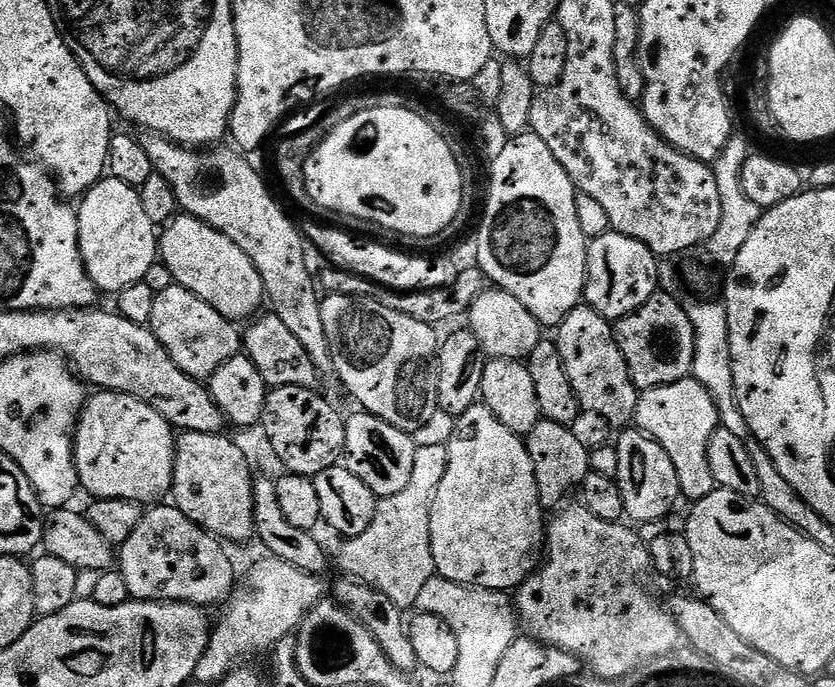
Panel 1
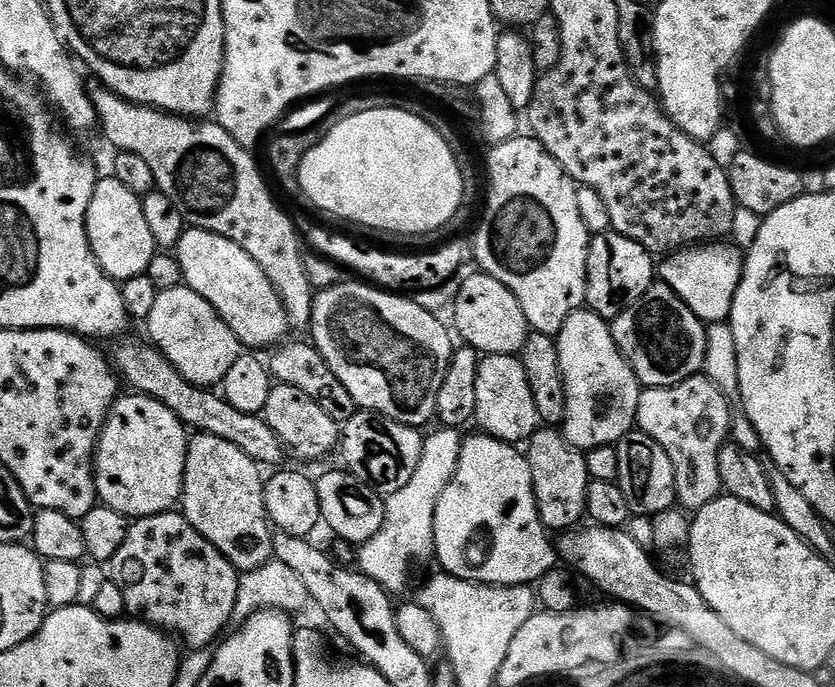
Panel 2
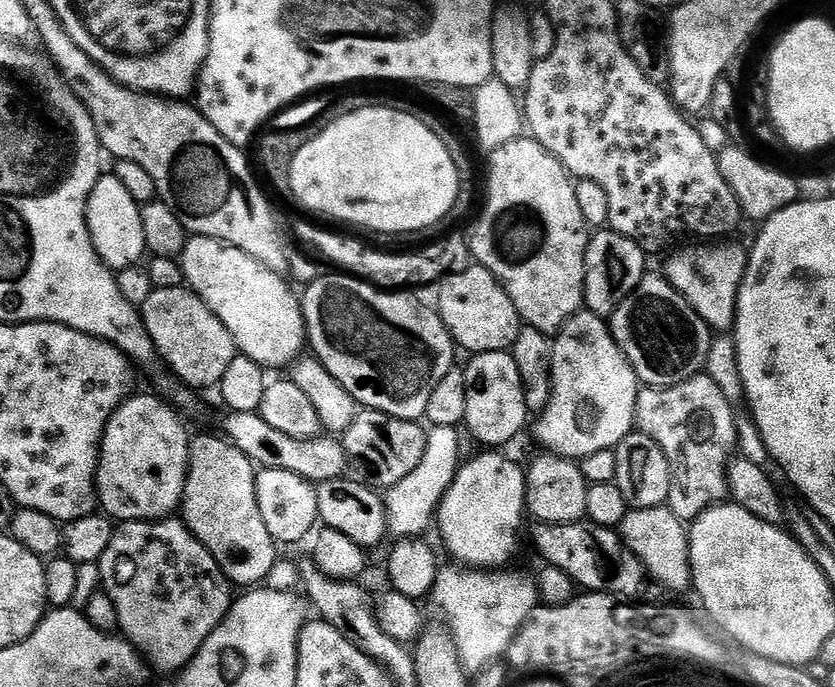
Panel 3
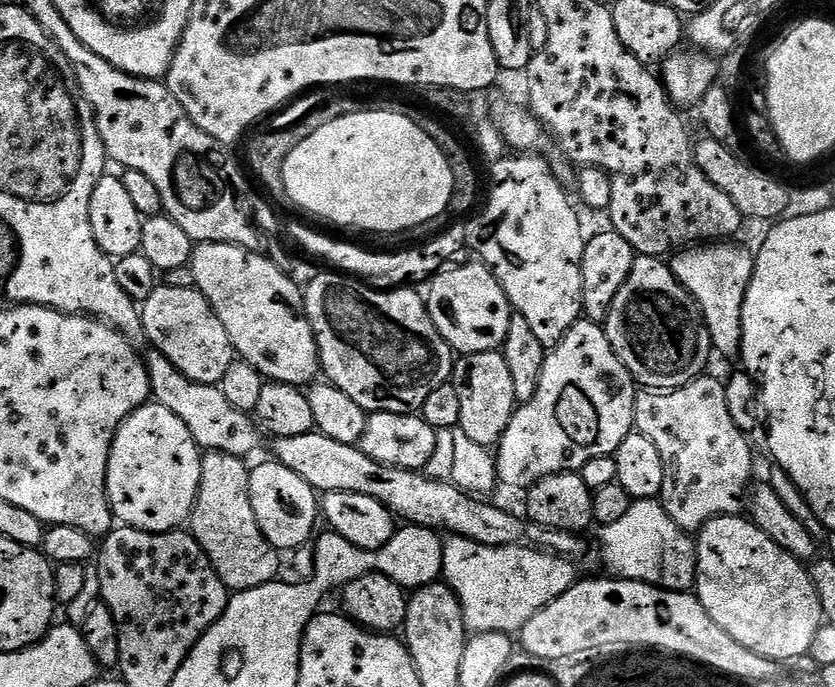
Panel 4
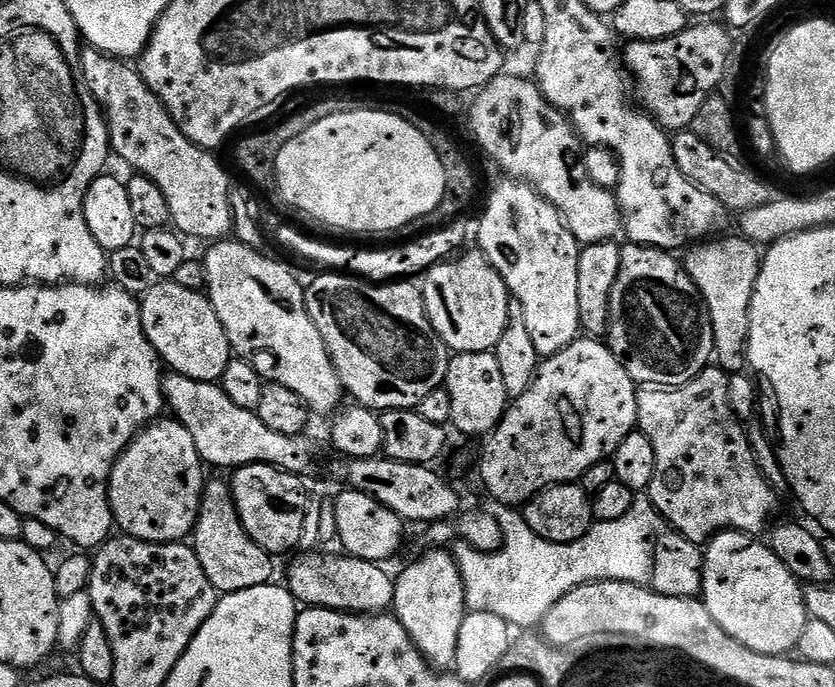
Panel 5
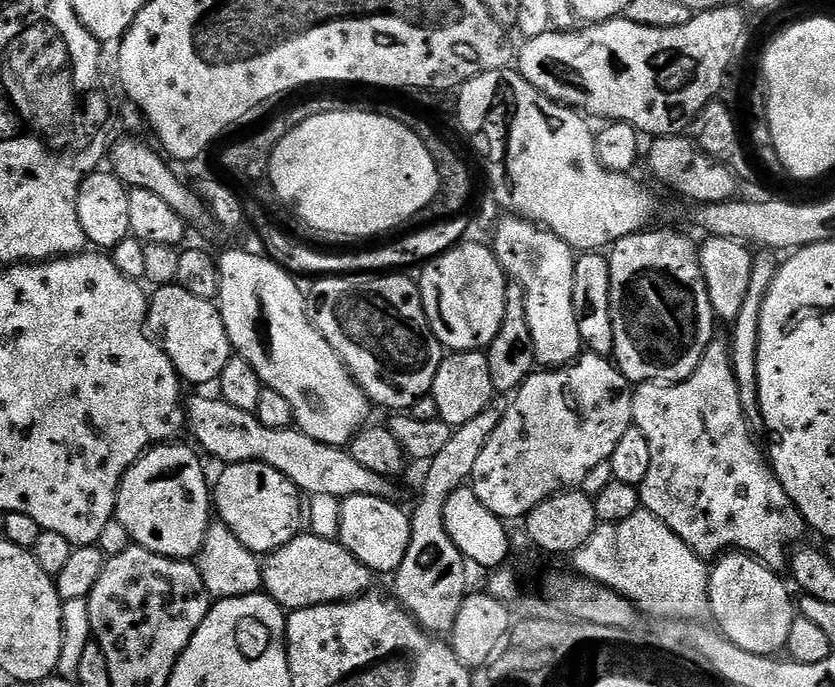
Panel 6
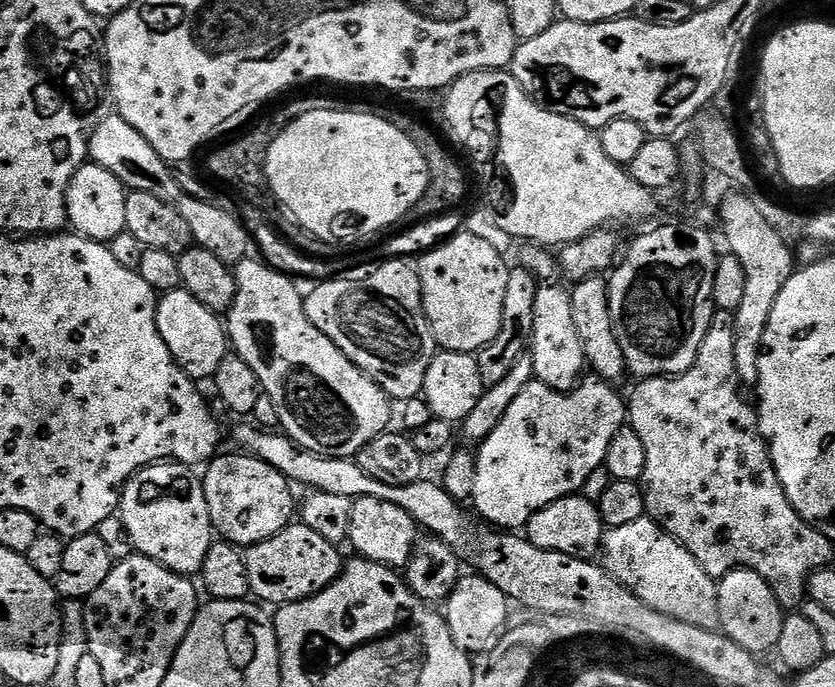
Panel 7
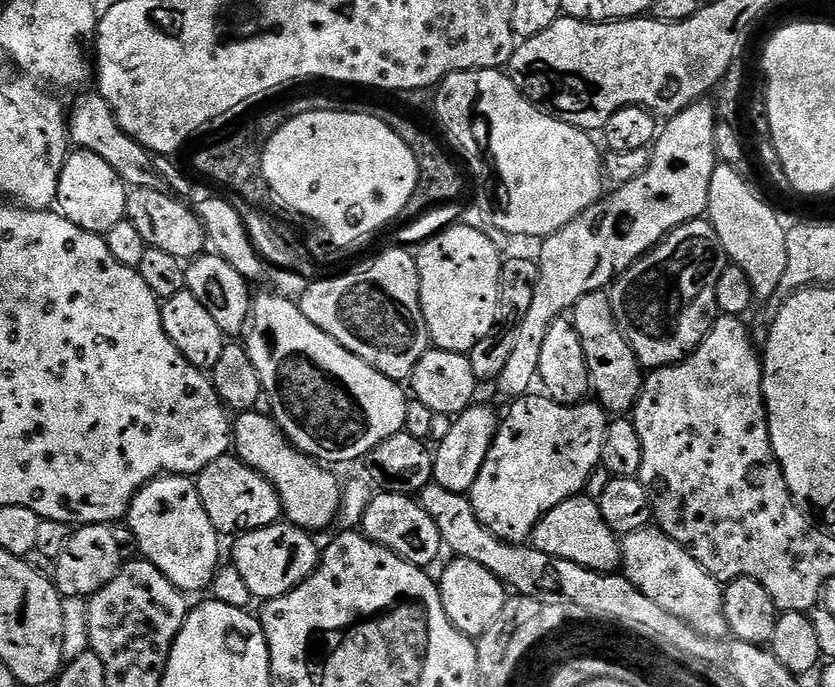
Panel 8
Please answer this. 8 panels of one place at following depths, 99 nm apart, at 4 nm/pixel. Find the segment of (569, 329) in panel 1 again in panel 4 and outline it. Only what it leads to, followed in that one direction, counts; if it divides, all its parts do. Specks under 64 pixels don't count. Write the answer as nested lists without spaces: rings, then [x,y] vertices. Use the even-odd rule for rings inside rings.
[[[581,318],[576,325],[544,357],[542,378],[530,402],[519,405],[510,418],[510,426],[502,434],[495,449],[496,474],[501,485],[527,490],[542,478],[559,472],[579,472],[590,458],[611,456],[634,431],[638,385],[626,366],[614,354],[610,338],[595,320]]]

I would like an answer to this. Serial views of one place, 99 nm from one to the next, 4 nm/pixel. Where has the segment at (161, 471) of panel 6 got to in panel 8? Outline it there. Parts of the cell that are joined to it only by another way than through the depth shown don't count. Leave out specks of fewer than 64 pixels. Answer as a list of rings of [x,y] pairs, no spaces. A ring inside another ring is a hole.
[[[157,476],[133,498],[132,505],[128,507],[126,524],[132,527],[132,536],[140,547],[139,555],[158,566],[158,570],[174,582],[177,590],[193,594],[207,593],[211,589],[216,569],[222,564],[222,537],[202,506],[193,477]]]

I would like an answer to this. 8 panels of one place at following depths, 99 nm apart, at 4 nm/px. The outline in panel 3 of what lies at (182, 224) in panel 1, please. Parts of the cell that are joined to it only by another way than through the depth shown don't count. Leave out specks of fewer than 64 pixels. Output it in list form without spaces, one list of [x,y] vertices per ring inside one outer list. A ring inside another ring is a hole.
[[[192,236],[186,242],[184,255],[179,257],[184,268],[184,279],[187,287],[210,306],[210,310],[220,319],[222,326],[230,330],[239,355],[258,362],[266,370],[295,365],[301,359],[303,348],[306,348],[308,329],[304,327],[304,310],[299,295],[292,293],[293,285],[281,273],[262,266],[250,254],[241,248],[233,248],[220,240],[211,240],[205,236]]]

